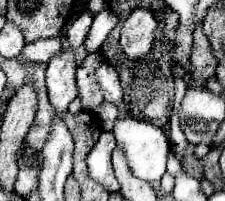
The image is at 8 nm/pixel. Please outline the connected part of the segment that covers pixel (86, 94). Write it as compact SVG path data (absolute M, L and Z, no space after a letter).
M88 54L86 60L80 64L78 72L76 72L76 82L78 82L78 90L80 90L80 98L82 98L82 108L88 112L94 112L102 102L102 90L96 82L94 70L98 68L98 54Z

